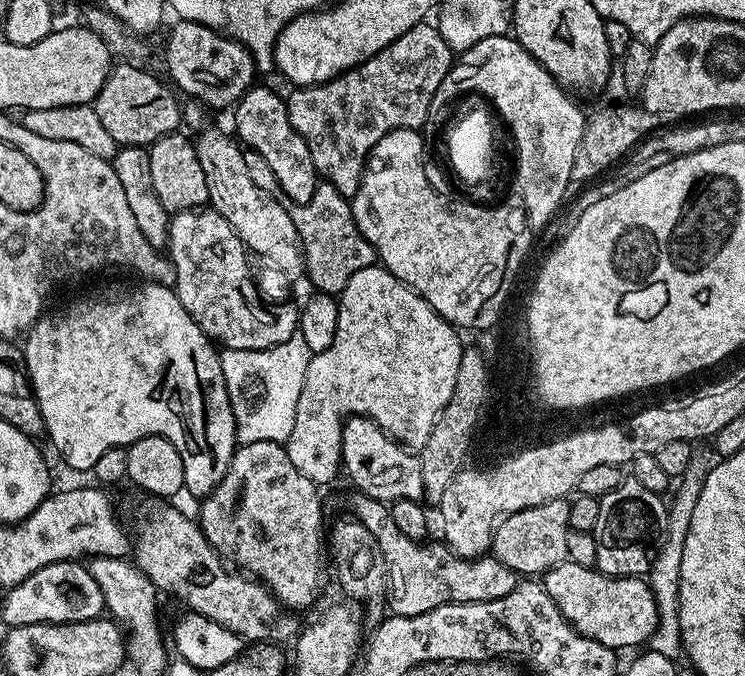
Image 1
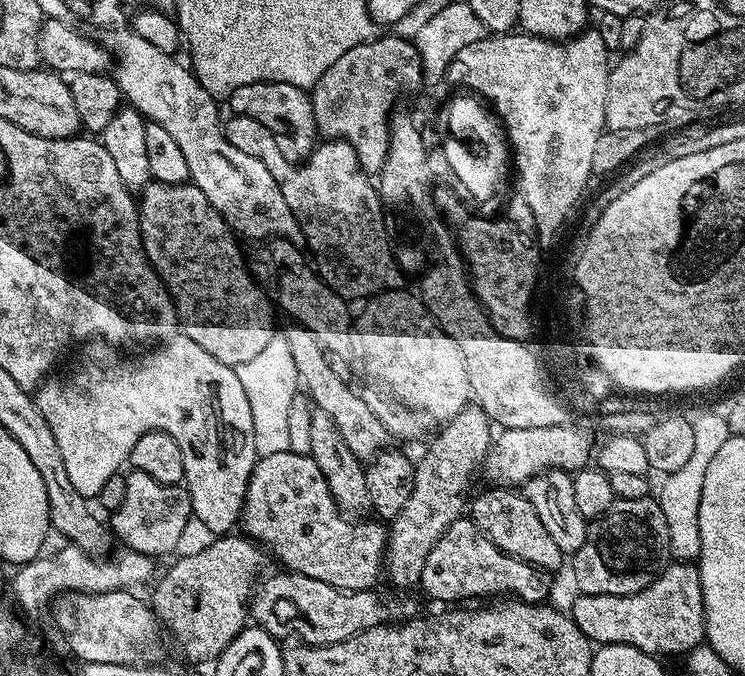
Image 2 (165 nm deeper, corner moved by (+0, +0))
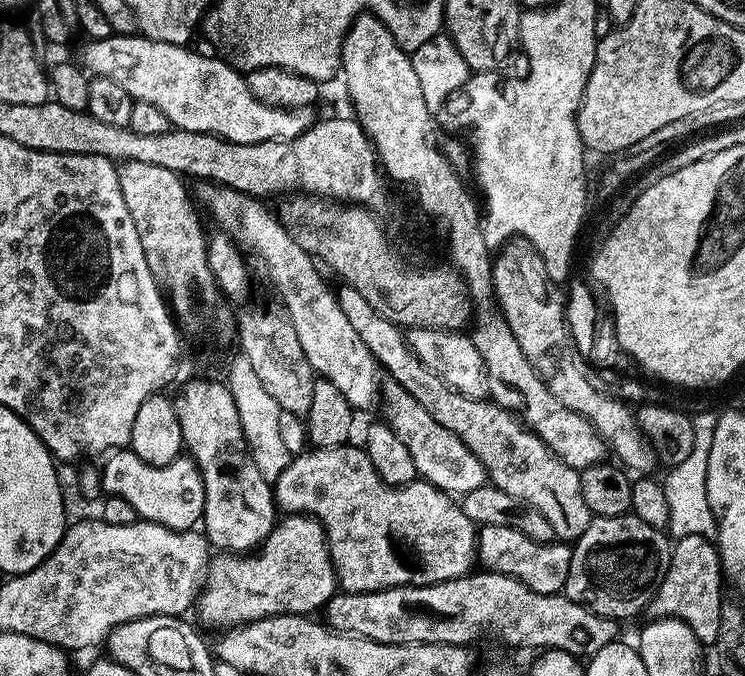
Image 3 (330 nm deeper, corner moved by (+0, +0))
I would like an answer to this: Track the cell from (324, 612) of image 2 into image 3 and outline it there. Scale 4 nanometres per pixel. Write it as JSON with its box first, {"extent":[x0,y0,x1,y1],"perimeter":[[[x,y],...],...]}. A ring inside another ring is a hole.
{"extent":[326,570,621,658],"perimeter":[[[473,570],[457,580],[447,580],[437,584],[407,584],[401,588],[383,588],[377,592],[344,592],[328,601],[326,624],[329,629],[353,636],[364,636],[379,644],[462,644],[471,645],[471,640],[479,638],[483,632],[492,631],[502,636],[506,643],[516,648],[536,648],[535,650],[562,650],[577,658],[590,658],[602,646],[617,643],[621,625],[609,616],[594,614],[586,606],[574,602],[563,594],[538,594],[527,588],[515,576],[501,572]]]}

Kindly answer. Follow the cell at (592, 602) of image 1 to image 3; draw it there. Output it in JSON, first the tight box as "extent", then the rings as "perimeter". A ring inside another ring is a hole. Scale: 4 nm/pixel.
{"extent":[647,534,722,645],"perimeter":[[[690,534],[690,538],[676,540],[670,558],[670,570],[666,570],[662,586],[658,586],[654,598],[649,602],[647,615],[652,618],[680,619],[694,632],[702,645],[715,645],[722,599],[720,580],[722,584],[720,550],[713,541],[698,534]]]}

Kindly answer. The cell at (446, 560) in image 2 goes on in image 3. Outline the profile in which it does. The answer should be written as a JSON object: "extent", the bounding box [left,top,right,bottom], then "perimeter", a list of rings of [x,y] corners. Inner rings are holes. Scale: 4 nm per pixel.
{"extent":[476,524,573,594],"perimeter":[[[482,524],[478,528],[476,555],[479,563],[489,572],[501,572],[507,576],[515,576],[527,588],[538,594],[563,593],[566,578],[570,574],[572,550],[573,545],[568,542],[539,544],[534,542],[534,538],[526,538],[522,530],[514,530],[510,526]]]}

